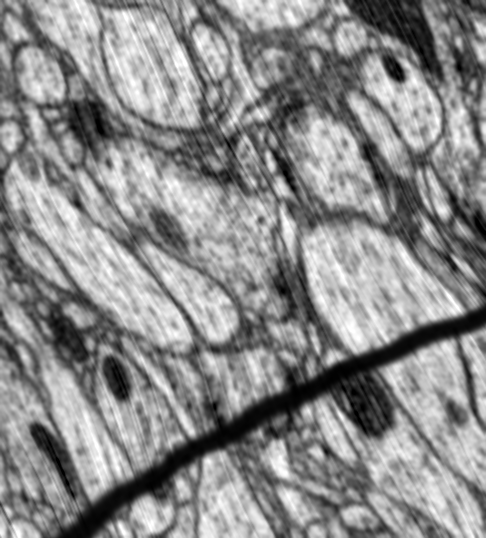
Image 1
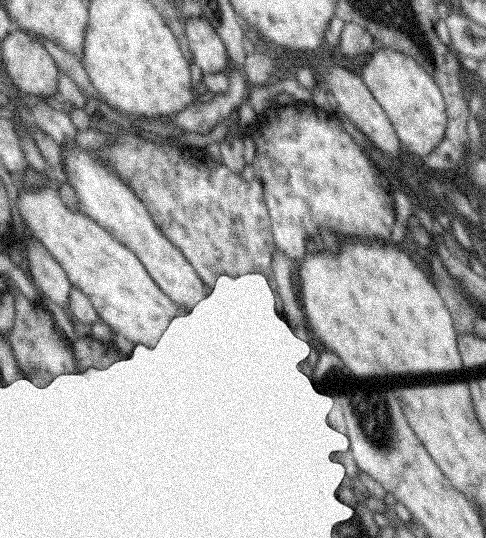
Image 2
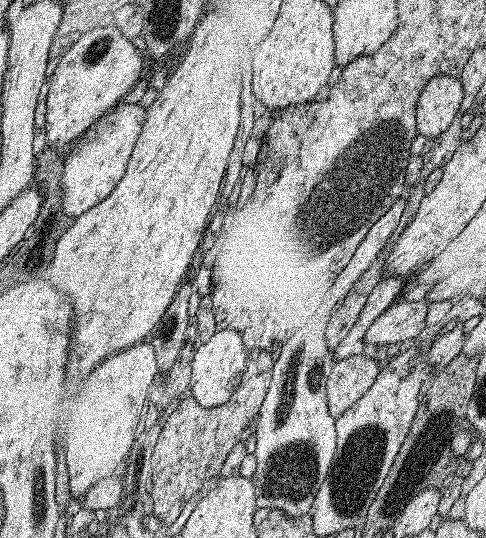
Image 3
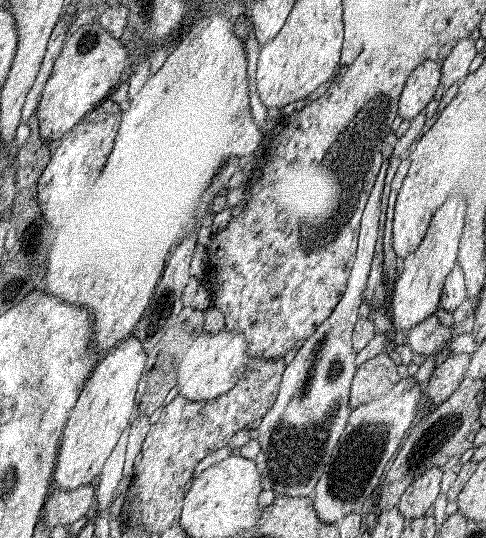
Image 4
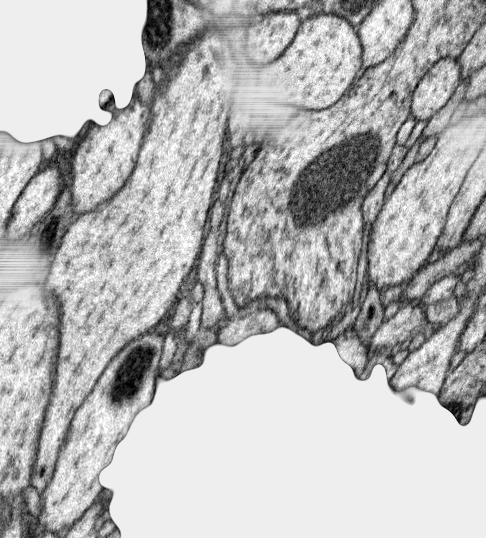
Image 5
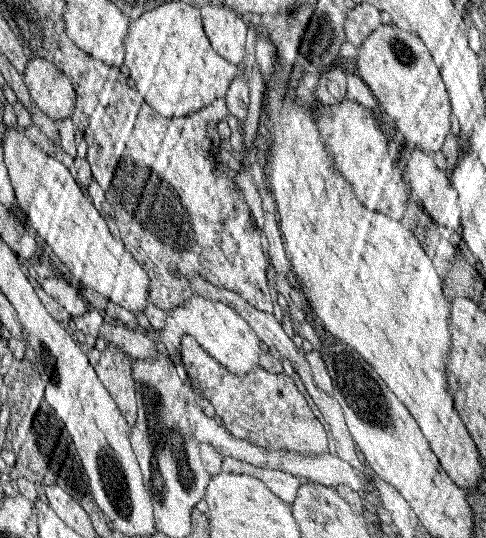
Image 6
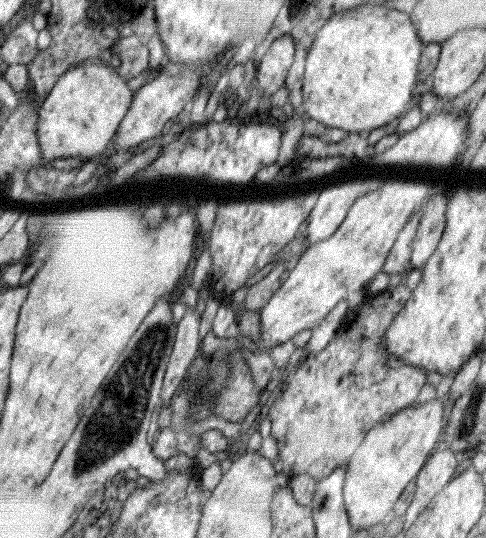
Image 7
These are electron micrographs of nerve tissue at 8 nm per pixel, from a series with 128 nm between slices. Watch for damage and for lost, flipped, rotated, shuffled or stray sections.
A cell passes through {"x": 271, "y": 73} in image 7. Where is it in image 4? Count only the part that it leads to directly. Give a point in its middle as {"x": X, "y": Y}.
{"x": 268, "y": 15}

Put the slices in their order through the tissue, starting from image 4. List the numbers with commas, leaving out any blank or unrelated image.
4, 3, 5, 6, 1, 2, 7

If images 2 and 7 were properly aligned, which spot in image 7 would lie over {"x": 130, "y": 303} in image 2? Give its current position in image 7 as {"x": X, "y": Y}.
{"x": 355, "y": 261}

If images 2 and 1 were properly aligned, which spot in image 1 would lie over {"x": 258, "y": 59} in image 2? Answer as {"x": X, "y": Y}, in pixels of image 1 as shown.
{"x": 253, "y": 58}

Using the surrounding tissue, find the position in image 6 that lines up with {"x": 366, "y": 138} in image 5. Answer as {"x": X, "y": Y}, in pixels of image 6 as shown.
{"x": 123, "y": 153}

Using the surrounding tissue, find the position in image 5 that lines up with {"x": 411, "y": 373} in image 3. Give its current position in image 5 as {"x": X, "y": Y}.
{"x": 423, "y": 373}

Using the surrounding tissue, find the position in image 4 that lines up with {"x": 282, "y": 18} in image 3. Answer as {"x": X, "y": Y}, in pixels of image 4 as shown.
{"x": 300, "y": 15}

